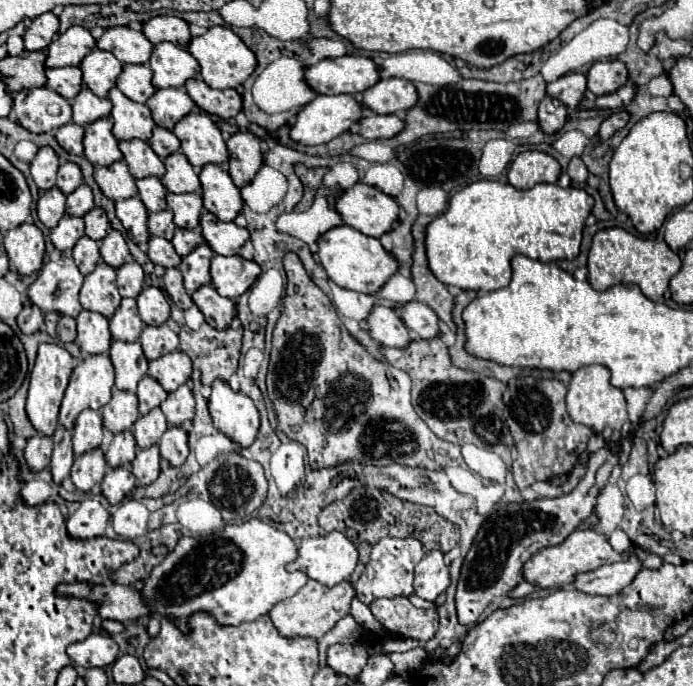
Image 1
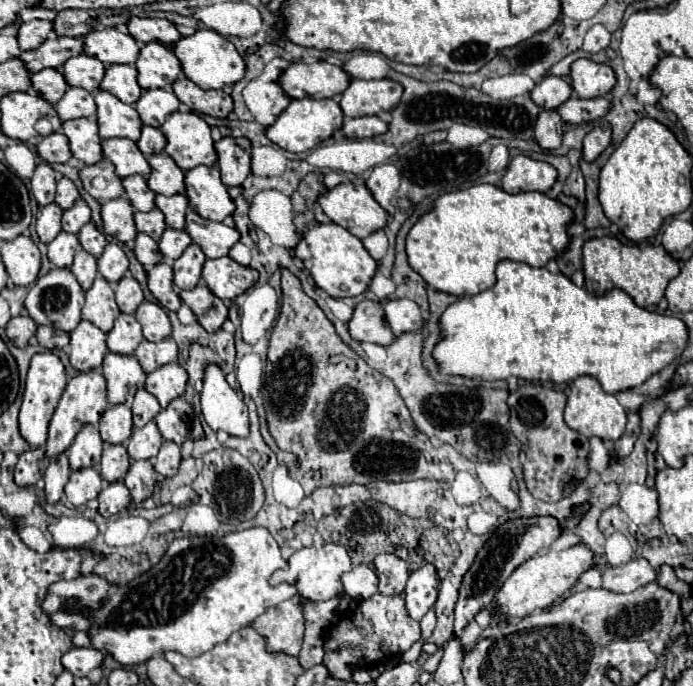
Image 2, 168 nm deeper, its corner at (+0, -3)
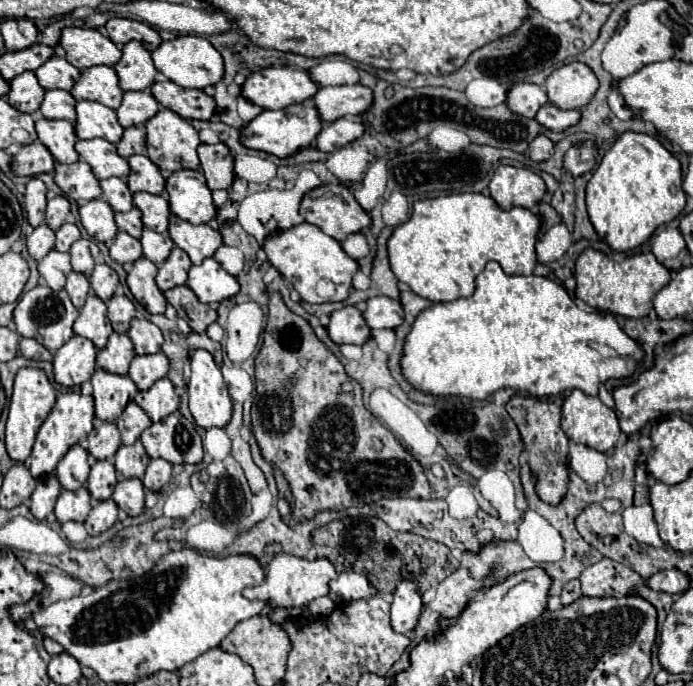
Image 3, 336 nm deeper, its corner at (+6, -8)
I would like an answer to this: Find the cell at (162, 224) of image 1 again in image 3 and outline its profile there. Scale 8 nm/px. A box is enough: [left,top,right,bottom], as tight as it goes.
[116,208,144,238]

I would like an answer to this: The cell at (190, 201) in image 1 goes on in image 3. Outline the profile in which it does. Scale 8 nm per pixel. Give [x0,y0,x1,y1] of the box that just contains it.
[134,192,170,232]

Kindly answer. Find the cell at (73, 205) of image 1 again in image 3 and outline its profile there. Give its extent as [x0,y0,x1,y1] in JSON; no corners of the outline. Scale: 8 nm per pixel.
[56,222,80,252]

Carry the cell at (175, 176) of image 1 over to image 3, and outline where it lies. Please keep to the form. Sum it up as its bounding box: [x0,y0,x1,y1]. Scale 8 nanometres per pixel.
[128,156,166,194]

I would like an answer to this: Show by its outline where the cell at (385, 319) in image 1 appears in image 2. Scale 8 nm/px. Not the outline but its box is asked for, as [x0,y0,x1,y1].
[348,301,394,347]

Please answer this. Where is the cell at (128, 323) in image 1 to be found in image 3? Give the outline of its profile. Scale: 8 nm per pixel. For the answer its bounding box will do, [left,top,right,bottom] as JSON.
[96,332,134,374]

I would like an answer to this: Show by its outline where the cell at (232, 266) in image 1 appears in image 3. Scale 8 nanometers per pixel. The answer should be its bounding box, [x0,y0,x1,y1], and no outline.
[186,258,240,304]

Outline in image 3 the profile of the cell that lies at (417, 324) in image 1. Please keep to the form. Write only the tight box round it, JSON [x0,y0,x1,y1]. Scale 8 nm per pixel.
[364,296,404,330]

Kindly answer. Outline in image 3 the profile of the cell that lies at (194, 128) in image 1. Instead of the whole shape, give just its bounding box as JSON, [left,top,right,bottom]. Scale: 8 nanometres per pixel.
[146,108,200,174]

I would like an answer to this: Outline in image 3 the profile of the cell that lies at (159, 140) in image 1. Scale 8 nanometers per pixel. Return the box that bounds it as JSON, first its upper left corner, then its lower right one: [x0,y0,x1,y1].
[116,126,146,158]

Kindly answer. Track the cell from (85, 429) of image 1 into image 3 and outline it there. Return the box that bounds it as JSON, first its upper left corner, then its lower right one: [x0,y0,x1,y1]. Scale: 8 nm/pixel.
[56,444,90,488]

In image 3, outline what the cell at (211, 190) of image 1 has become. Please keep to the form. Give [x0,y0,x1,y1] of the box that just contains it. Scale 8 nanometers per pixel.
[166,170,218,224]

